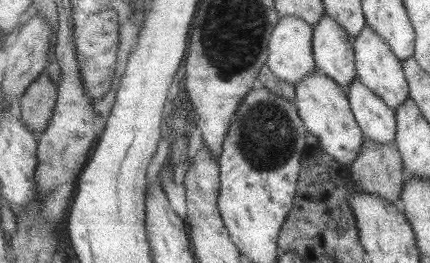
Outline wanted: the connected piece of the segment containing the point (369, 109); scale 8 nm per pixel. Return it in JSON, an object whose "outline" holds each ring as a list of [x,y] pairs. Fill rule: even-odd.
{"outline":[[[354,78],[348,88],[347,97],[365,138],[370,138],[378,144],[395,142],[395,111],[380,96],[376,96],[368,86]]]}

